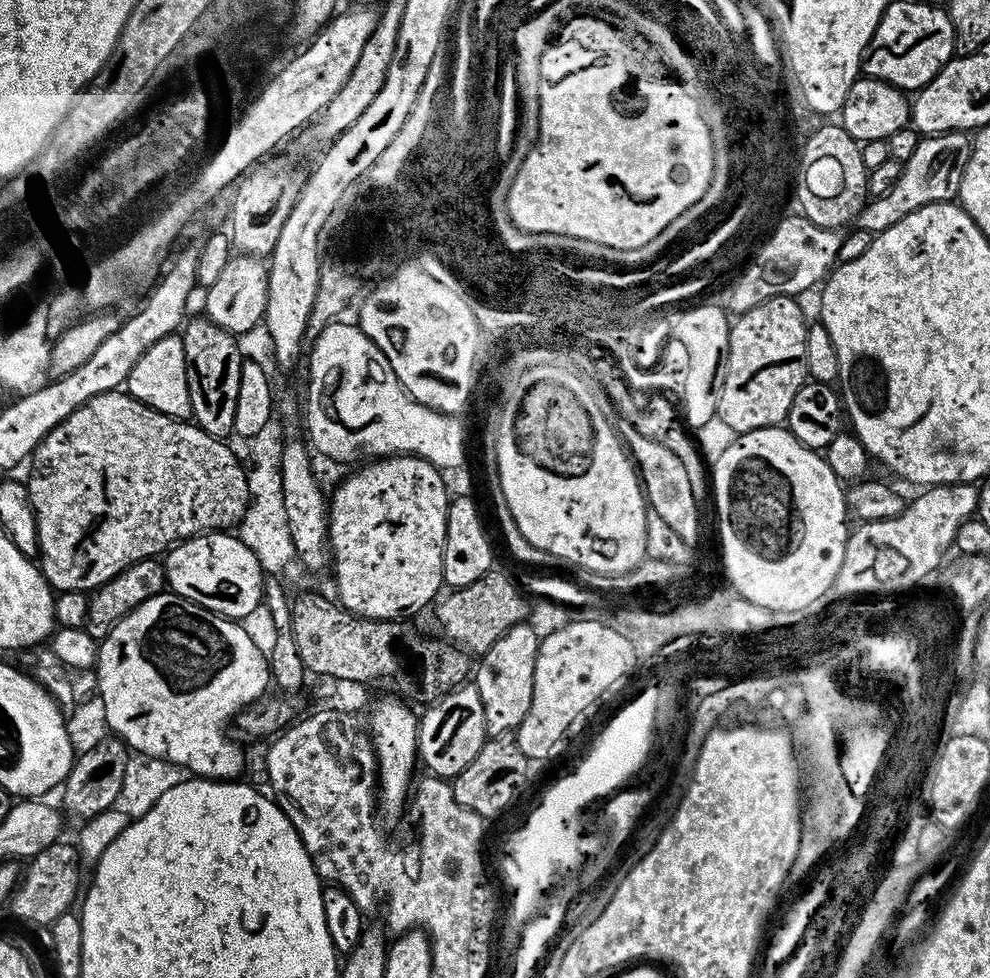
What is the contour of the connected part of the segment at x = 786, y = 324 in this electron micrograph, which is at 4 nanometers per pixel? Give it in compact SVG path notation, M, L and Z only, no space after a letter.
M775 296L737 315L731 321L726 363L722 369L722 383L718 388L716 410L718 420L721 420L732 434L783 425L788 419L790 402L794 402L794 394L798 394L800 387L809 379L806 366L808 324L806 319L804 320L800 303L801 301L794 296Z

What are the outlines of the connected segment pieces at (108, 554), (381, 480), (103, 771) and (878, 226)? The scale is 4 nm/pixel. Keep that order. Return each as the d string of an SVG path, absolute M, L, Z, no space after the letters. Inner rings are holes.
M124 390L103 392L76 408L74 413L48 432L46 438L39 443L30 458L31 464L32 470L26 485L29 506L37 524L38 566L48 584L59 593L92 592L139 560L151 560L167 553L169 548L179 544L181 540L232 526L232 512L244 515L245 505L249 501L245 465L231 452L229 445L221 437L206 434L206 430L202 430L194 422L176 420L173 416L162 414L138 402Z
M385 455L372 461L373 464L346 477L330 492L327 501L330 568L336 571L338 600L353 617L370 620L412 618L428 603L431 605L441 595L440 588L445 587L444 543L450 495L440 477L443 476L441 469L420 456Z
M106 736L92 750L79 753L62 785L62 815L65 821L80 818L82 822L97 819L114 805L120 792L130 752L119 737Z
M943 132L937 136L924 136L912 148L900 177L889 186L888 192L881 194L877 200L869 199L860 209L854 224L867 234L890 230L897 222L902 222L906 214L914 214L922 206L947 204L960 195L962 174L966 162L972 153L973 137L968 132Z

